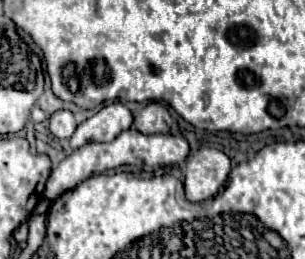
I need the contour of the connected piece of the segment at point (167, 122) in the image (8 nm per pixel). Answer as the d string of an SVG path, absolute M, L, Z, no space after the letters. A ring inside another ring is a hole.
M148 103L136 117L134 127L140 133L168 133L172 125L172 117L168 109L160 103Z

